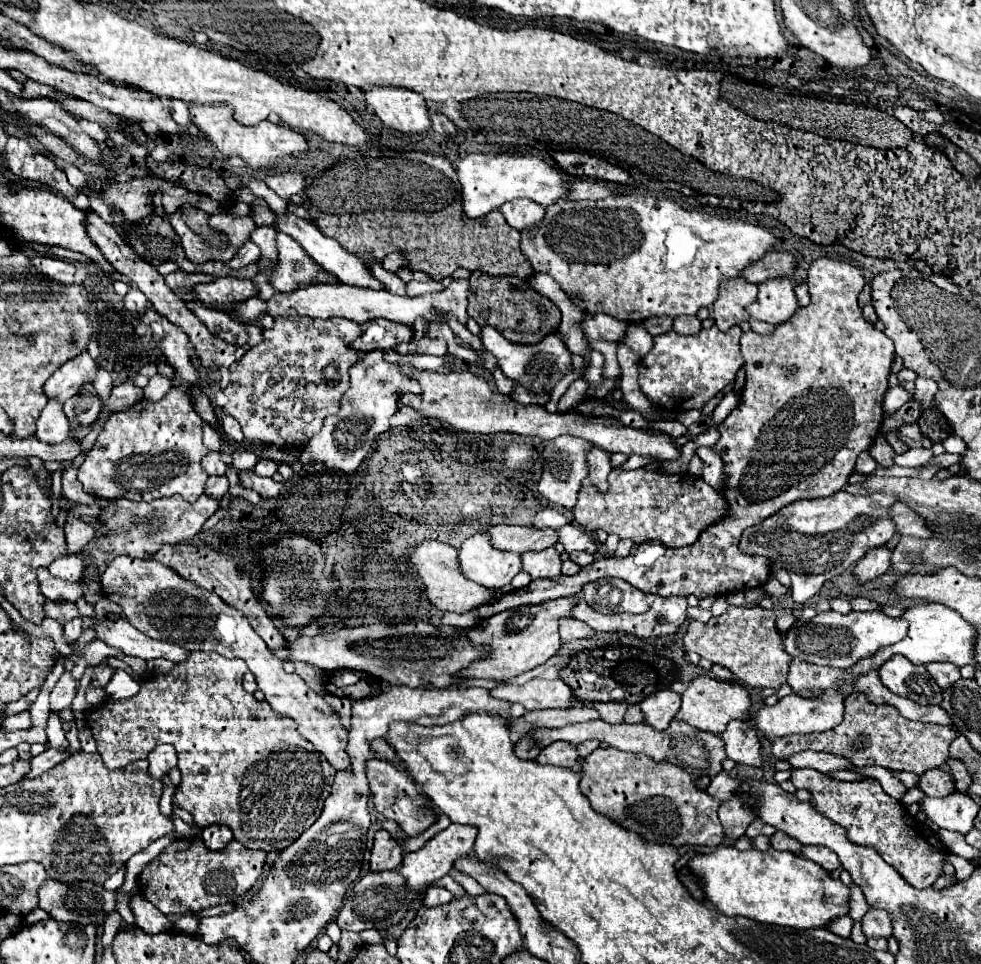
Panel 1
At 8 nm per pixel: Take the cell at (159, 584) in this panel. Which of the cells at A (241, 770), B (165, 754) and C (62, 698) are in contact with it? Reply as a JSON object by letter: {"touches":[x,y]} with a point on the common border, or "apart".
{"A":{"touches":[301,734]},"B":"apart","C":"apart"}

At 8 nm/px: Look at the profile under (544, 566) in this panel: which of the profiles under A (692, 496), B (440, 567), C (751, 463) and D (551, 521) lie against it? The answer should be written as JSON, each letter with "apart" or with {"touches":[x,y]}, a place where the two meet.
{"A":"apart","B":"apart","C":{"touches":[547,578]},"D":"apart"}

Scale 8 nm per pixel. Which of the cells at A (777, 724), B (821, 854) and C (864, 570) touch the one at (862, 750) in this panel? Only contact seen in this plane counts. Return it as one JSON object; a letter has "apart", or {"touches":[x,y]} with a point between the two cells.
{"A":{"touches":[816,731]},"B":"apart","C":"apart"}

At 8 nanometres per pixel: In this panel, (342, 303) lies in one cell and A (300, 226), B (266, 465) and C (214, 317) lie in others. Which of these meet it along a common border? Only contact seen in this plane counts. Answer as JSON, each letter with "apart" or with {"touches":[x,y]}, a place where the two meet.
{"A":{"touches":[361,286]},"B":"apart","C":{"touches":[243,320]}}

